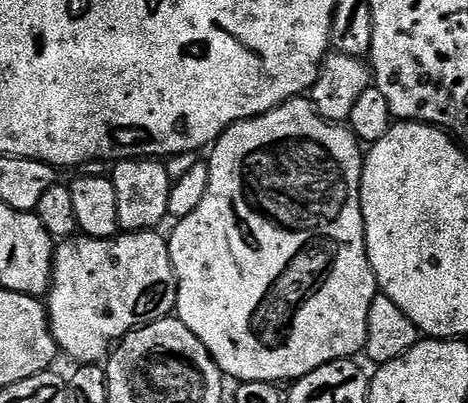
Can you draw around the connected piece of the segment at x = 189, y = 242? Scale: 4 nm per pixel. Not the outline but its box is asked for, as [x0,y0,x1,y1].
[168,96,380,384]

